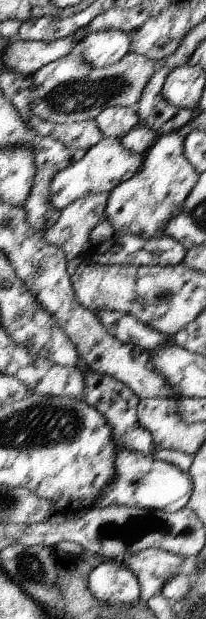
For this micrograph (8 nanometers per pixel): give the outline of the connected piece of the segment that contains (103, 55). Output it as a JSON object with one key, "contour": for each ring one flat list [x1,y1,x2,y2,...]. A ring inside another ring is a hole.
{"contour":[[123,31,89,33,77,42,77,50,93,68,103,68,119,62,129,53,130,38]]}

